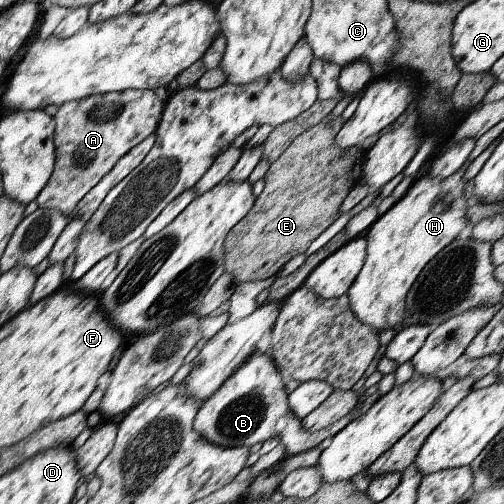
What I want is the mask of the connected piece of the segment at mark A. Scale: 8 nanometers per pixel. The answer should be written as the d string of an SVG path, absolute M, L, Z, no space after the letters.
M126 89L64 103L53 116L55 167L36 198L38 206L59 210L70 218L78 202L112 170L118 159L155 132L164 107L165 103L152 89Z

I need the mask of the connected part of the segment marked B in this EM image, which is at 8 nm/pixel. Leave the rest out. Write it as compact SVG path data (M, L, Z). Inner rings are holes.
M252 351L248 358L222 383L222 386L198 409L193 422L194 430L200 433L208 442L230 448L230 447L251 447L256 442L264 442L274 437L280 437L282 444L289 450L288 456L294 456L298 453L310 450L318 446L326 436L332 438L338 431L341 431L349 422L352 422L357 416L360 416L370 404L377 399L373 397L366 404L364 409L354 408L350 414L334 422L328 428L310 432L307 431L302 421L292 412L286 395L286 379L284 374L276 368L275 362L266 355L258 354L258 351Z

